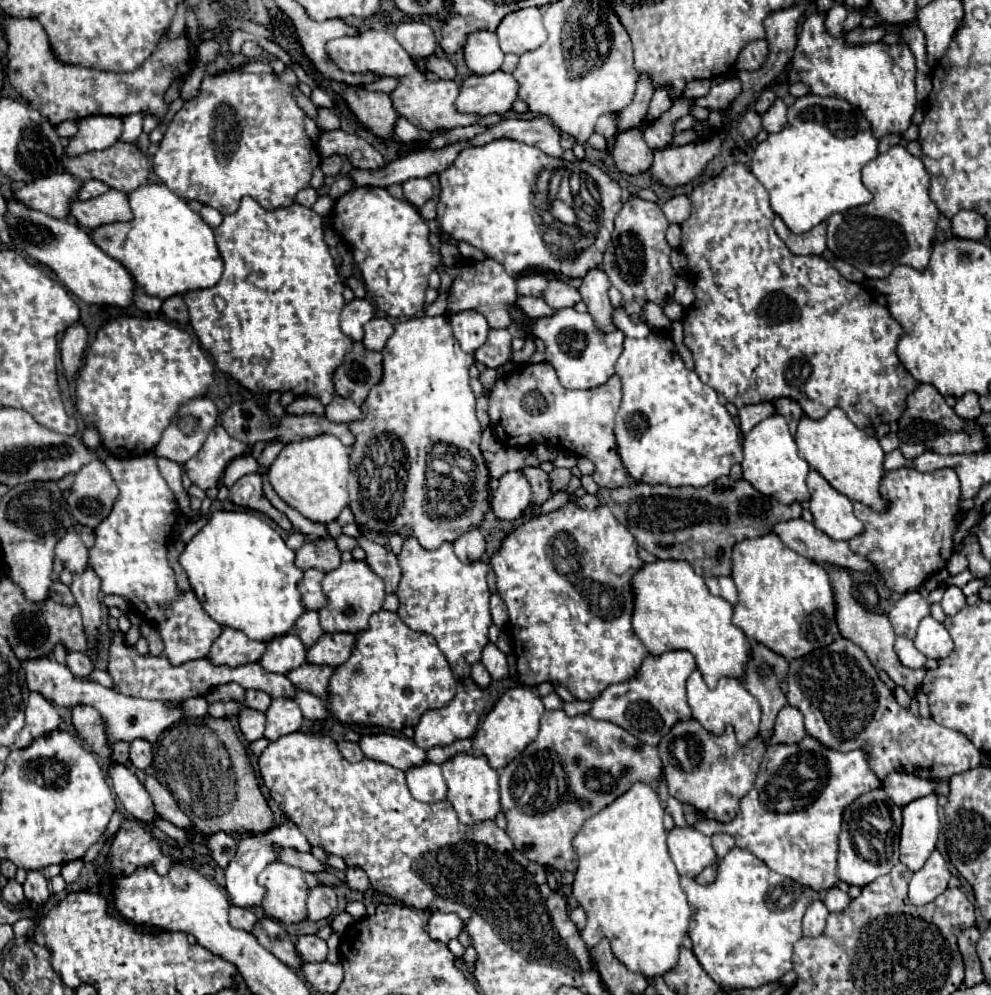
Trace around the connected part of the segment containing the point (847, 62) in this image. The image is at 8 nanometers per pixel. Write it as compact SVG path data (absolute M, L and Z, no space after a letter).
M821 13L811 15L803 23L797 49L789 69L789 83L803 81L811 93L823 97L839 97L859 107L871 123L877 139L895 133L903 135L915 113L915 55L909 45L871 43L863 47L847 47L843 39L831 39L823 27Z

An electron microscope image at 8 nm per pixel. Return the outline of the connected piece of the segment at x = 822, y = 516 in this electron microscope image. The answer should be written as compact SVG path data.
M809 471L807 487L811 493L809 511L817 529L825 531L831 539L843 541L863 533L863 523L853 515L853 503L843 493L835 491L819 471Z

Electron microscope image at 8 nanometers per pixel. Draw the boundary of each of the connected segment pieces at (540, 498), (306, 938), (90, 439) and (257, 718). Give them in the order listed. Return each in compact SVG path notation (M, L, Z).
M523 467L521 473L525 475L525 479L531 485L531 493L533 493L533 501L535 503L545 503L549 497L553 497L551 487L549 487L549 479L547 473L543 473L539 467Z
M301 935L297 941L297 951L307 963L321 963L327 959L327 943L317 935Z
M87 427L85 431L83 431L83 445L91 451L91 453L95 453L95 449L99 447L99 435L97 435L97 431L95 429L91 429L91 427Z
M243 707L241 715L239 715L239 729L247 741L261 739L263 731L265 731L265 713Z

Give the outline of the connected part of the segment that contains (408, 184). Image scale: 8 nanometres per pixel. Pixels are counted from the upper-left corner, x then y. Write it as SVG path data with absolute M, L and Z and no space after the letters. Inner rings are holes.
M409 179L403 183L403 193L413 205L423 207L425 201L433 195L433 185L429 179Z

